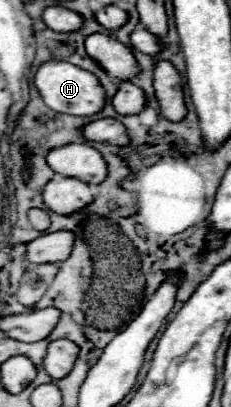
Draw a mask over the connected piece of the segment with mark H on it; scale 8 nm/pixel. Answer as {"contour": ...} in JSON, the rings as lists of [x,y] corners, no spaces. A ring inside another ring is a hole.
{"contour":[[[47,62],[43,64],[35,74],[35,84],[45,100],[45,104],[63,114],[75,114],[75,116],[95,116],[105,108],[105,88],[101,88],[101,82],[91,72],[85,72],[83,68],[77,68],[69,62]]]}

